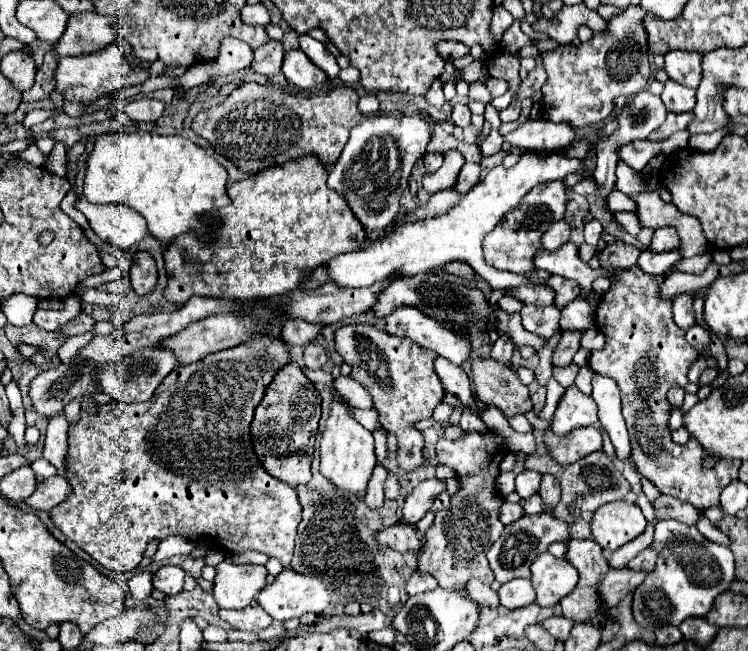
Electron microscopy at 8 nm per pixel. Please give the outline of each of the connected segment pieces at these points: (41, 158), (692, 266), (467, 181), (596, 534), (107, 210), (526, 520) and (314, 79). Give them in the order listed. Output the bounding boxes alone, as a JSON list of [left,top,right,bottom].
[[19,141,48,167],[668,252,711,274],[451,162,479,192],[593,502,647,550],[75,198,147,250],[487,512,569,584],[283,50,327,88]]

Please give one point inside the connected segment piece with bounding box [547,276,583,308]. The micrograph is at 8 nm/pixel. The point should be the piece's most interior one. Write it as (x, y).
(567, 290)

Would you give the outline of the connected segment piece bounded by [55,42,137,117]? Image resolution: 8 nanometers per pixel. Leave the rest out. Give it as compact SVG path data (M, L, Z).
M117 42L109 44L107 48L87 54L87 56L63 56L59 58L59 66L55 72L55 86L65 98L65 113L71 117L81 116L93 100L115 92L119 88L125 88L129 84L135 84L137 76L131 70L129 62L123 58L123 52Z

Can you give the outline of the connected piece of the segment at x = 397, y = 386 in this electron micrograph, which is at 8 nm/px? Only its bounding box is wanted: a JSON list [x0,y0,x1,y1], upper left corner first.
[335,324,445,472]

